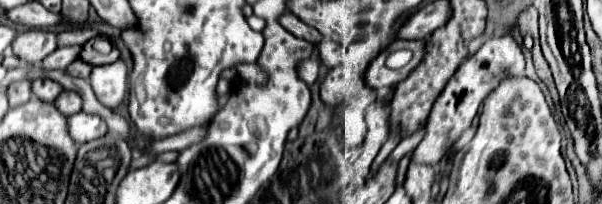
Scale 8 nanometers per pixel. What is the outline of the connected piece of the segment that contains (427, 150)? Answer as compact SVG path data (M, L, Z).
M499 37L499 39L489 39L475 55L471 55L449 79L441 95L437 97L431 115L427 119L427 133L423 141L417 145L413 153L415 163L427 163L427 165L437 165L439 159L447 153L447 149L459 139L459 135L471 125L473 117L477 115L479 105L487 97L487 93L507 75L523 75L525 71L525 55L519 43L511 37Z

